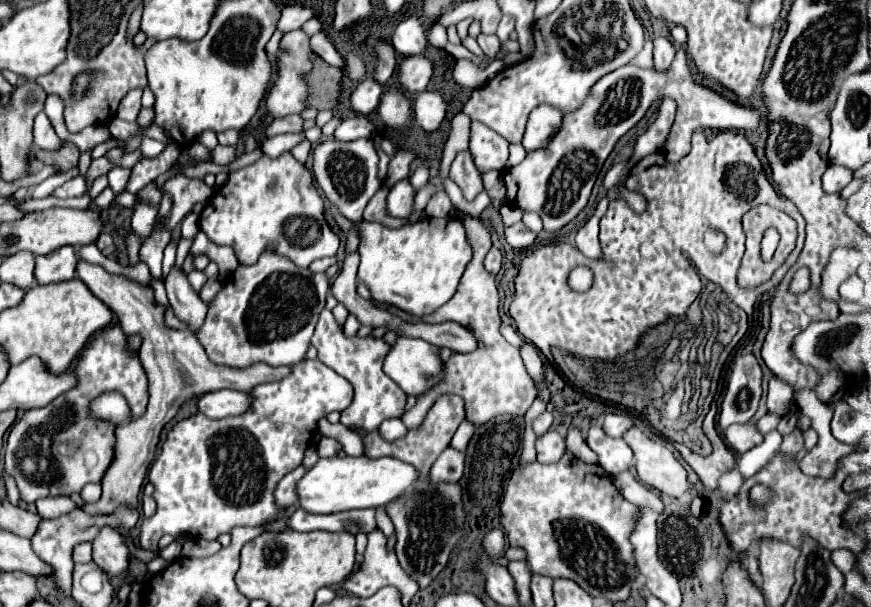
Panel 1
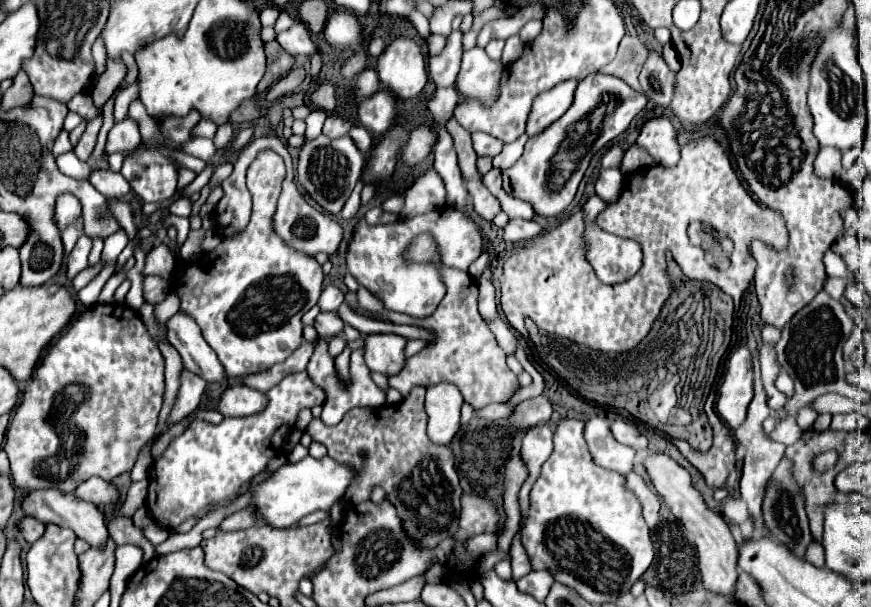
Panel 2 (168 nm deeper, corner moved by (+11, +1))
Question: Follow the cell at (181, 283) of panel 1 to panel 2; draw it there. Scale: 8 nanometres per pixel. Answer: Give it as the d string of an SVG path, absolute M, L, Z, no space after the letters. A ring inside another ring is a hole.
M176 313L168 321L168 341L176 347L184 367L208 383L220 383L226 373L214 349L202 337L196 321L184 313Z

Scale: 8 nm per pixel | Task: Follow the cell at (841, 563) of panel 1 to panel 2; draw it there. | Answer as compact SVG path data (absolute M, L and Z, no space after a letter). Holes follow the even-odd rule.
M812 539L812 543L806 547L806 559L816 567L824 567L824 549L818 541Z

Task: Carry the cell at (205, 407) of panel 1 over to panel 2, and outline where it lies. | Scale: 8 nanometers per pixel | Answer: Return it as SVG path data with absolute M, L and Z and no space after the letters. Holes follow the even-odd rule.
M248 385L228 387L218 401L218 411L224 417L246 417L260 413L268 405L268 397Z

